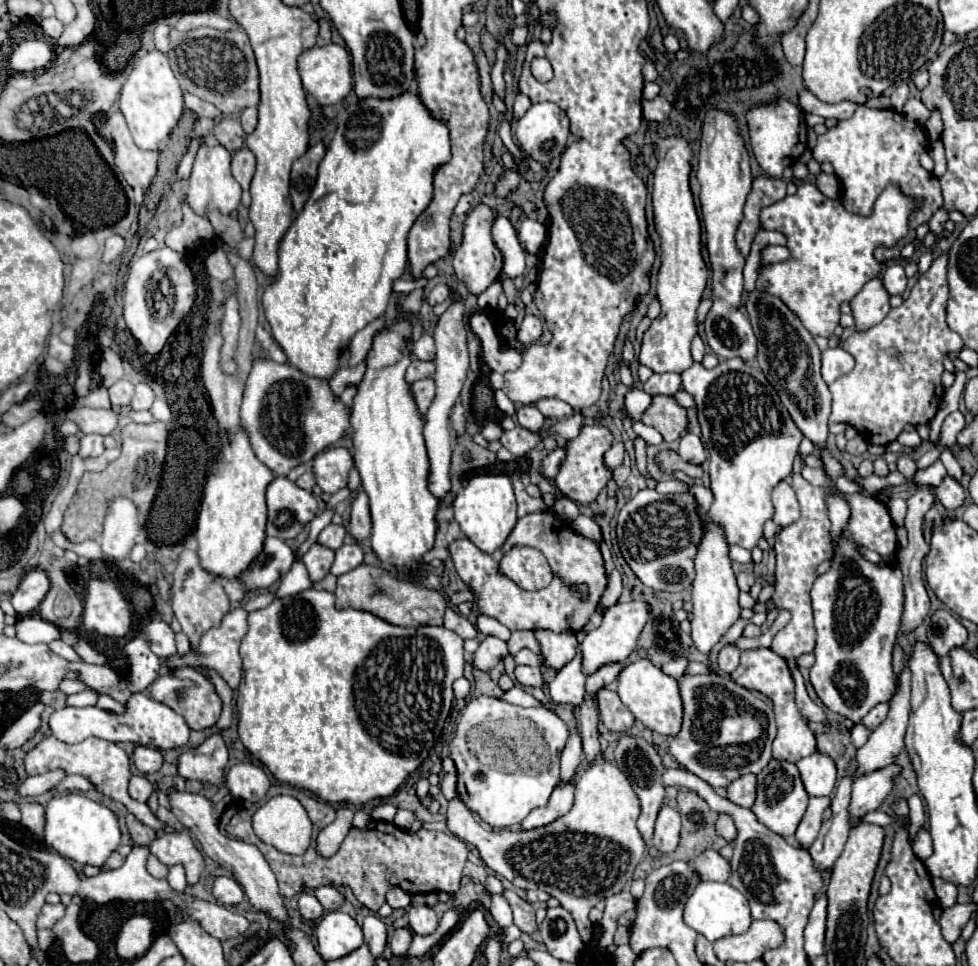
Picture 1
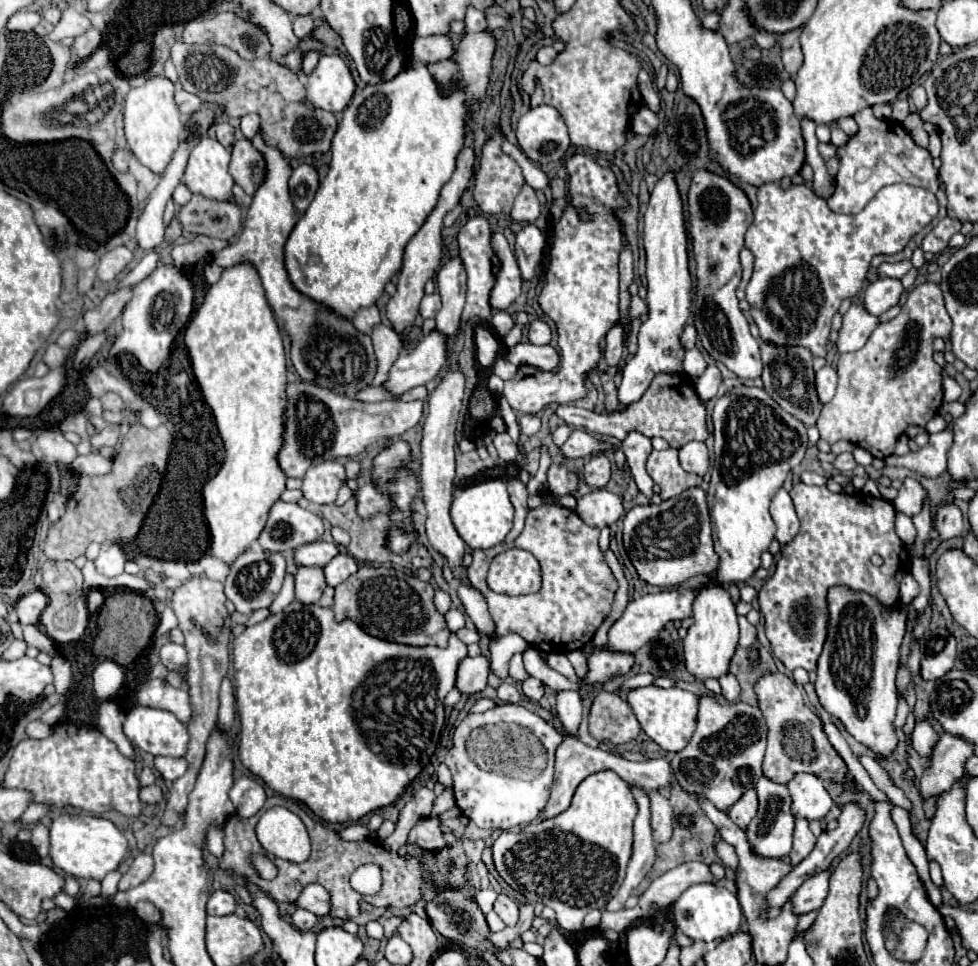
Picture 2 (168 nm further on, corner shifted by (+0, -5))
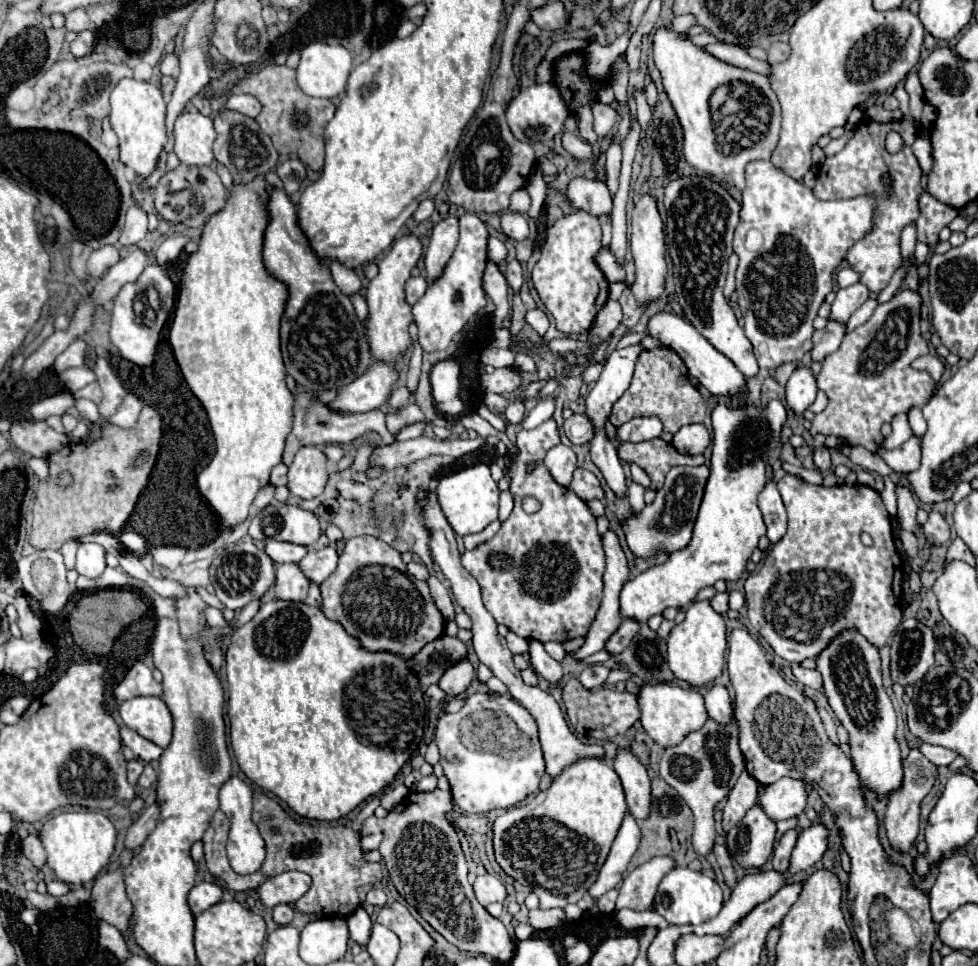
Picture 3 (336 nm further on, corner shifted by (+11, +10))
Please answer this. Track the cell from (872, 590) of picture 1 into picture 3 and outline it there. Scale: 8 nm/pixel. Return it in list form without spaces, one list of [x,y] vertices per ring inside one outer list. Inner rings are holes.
[[[843,632],[817,658],[817,670],[823,674],[823,688],[839,722],[849,732],[851,762],[863,790],[871,790],[879,800],[889,798],[903,784],[901,752],[895,740],[897,718],[893,704],[881,684],[879,650],[871,648],[859,632]]]

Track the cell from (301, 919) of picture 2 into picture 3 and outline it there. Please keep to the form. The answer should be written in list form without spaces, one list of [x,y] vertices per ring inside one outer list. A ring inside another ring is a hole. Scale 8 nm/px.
[[[277,904],[277,906],[273,908],[273,920],[275,920],[275,924],[279,924],[279,926],[291,924],[293,914],[295,914],[295,910],[293,910],[289,904]]]

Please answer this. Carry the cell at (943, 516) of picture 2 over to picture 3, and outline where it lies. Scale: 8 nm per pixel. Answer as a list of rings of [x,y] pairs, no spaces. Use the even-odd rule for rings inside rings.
[[[939,512],[929,514],[929,520],[923,524],[923,532],[925,532],[927,544],[931,546],[943,546],[949,542],[949,526]]]

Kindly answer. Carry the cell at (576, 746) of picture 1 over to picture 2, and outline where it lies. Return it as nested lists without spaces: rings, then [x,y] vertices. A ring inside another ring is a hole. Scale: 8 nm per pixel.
[[[560,691],[556,695],[556,715],[562,721],[562,729],[570,737],[578,737],[582,721],[582,699],[578,691]]]

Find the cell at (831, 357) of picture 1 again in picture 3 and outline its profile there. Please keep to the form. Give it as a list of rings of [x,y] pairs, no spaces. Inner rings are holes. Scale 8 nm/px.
[[[797,368],[785,386],[789,410],[797,418],[801,418],[803,412],[815,402],[815,394],[817,394],[817,384],[815,384],[815,376],[811,374],[811,370]]]

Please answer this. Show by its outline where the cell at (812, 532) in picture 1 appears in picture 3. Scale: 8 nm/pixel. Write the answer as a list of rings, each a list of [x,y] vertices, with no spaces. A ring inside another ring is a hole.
[[[785,474],[777,482],[777,490],[787,508],[789,528],[787,534],[767,550],[761,570],[753,572],[745,582],[745,600],[753,628],[771,644],[775,654],[795,664],[801,664],[805,658],[817,658],[843,630],[857,630],[875,648],[883,648],[903,618],[903,560],[897,552],[891,520],[881,496],[861,484],[857,484],[857,488],[847,484],[825,488],[803,482],[791,474]],[[865,530],[871,534],[873,546],[861,544],[859,534]],[[819,570],[835,574],[809,574]]]

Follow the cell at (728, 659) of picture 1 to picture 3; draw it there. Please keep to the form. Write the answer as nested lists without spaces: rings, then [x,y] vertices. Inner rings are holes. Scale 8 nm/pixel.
[[[713,684],[707,692],[705,692],[705,708],[709,712],[709,718],[715,720],[721,726],[731,724],[731,716],[733,716],[733,706],[727,694],[727,688],[721,684]]]

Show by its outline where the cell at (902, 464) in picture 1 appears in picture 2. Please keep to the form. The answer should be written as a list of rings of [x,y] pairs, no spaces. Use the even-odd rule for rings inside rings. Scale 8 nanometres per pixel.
[[[906,477],[904,479],[904,485],[900,487],[898,491],[898,499],[894,501],[894,507],[906,515],[914,515],[922,509],[922,499],[924,499],[924,489],[922,485],[912,479],[912,477]]]

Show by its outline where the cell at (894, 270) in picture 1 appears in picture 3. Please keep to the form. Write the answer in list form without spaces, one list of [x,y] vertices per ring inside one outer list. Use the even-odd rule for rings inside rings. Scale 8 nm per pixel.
[[[853,284],[849,288],[837,290],[837,298],[831,304],[829,320],[835,320],[839,324],[847,324],[851,314],[869,298],[869,290],[863,288],[863,284]]]

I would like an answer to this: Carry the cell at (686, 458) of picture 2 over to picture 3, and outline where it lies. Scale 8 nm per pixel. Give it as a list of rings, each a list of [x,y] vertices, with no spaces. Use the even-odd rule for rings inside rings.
[[[689,424],[683,426],[675,438],[673,438],[675,450],[695,456],[695,454],[703,454],[707,450],[707,446],[711,444],[711,436],[709,430],[705,428],[705,424]]]

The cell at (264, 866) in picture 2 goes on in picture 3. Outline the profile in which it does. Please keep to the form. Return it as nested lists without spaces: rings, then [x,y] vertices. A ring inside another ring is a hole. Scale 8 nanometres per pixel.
[[[231,776],[221,792],[219,792],[219,800],[221,800],[221,812],[229,818],[231,822],[231,830],[229,830],[229,838],[227,838],[227,856],[231,862],[231,868],[237,874],[251,874],[257,872],[265,860],[265,842],[255,826],[255,822],[251,820],[251,788],[239,780],[237,776]]]

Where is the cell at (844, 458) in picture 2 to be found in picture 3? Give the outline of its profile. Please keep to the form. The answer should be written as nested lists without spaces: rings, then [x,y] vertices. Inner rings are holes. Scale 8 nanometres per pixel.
[[[817,448],[813,452],[813,464],[817,470],[821,472],[829,472],[831,470],[831,454],[827,448]]]

